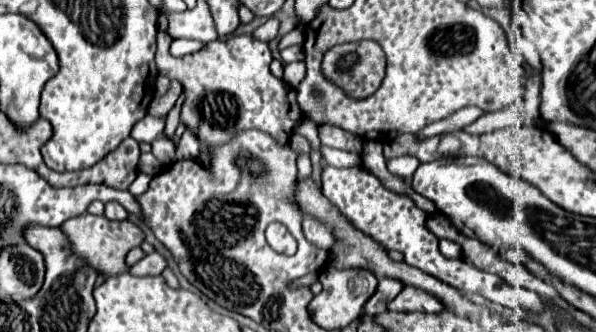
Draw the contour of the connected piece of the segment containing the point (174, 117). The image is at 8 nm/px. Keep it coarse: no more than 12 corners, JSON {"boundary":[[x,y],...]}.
{"boundary":[[184,94],[178,98],[174,108],[166,116],[164,134],[174,136],[176,126],[180,124],[180,108]]}

